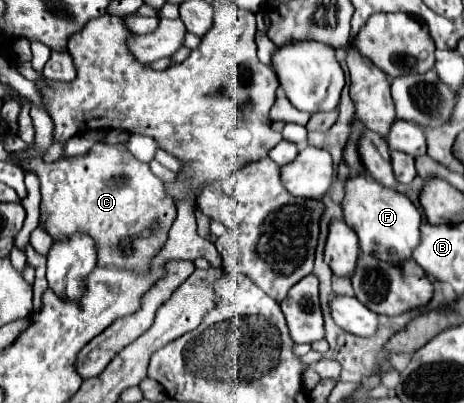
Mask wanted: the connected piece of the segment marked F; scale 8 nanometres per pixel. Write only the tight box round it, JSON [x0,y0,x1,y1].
[341,171,421,265]

